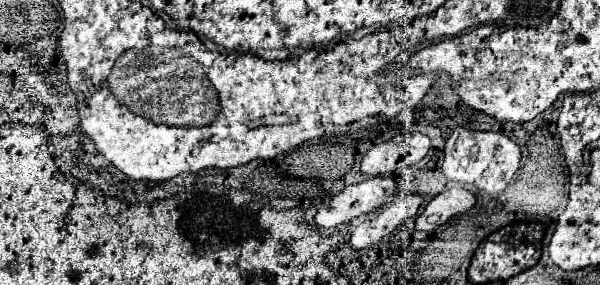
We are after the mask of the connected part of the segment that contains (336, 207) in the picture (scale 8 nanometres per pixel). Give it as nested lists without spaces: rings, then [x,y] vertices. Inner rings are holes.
[[[374,177],[348,185],[318,209],[314,221],[318,227],[336,227],[382,207],[394,197],[394,193],[396,181],[392,177]]]

